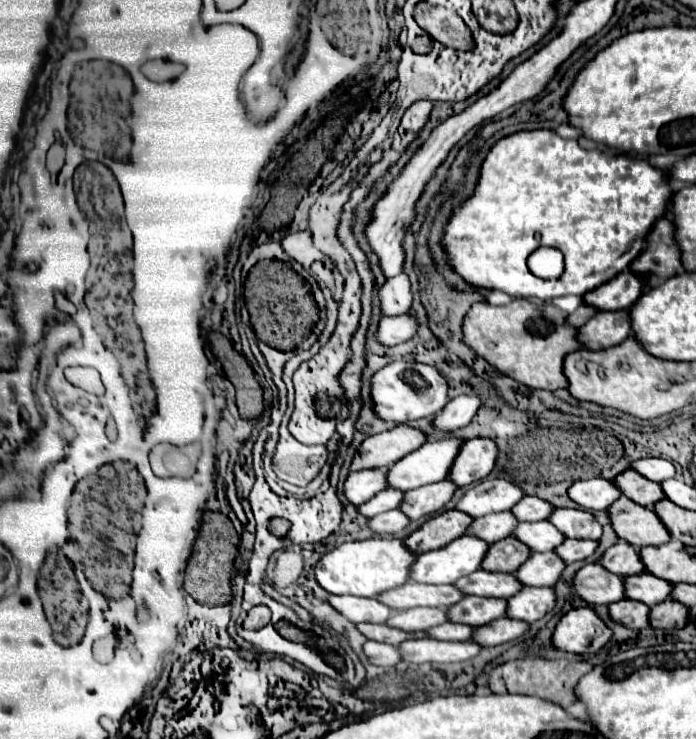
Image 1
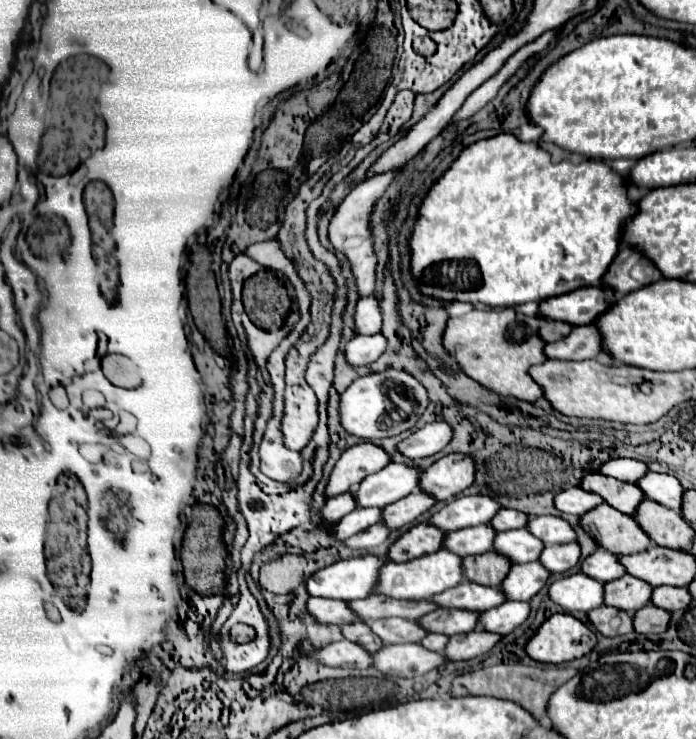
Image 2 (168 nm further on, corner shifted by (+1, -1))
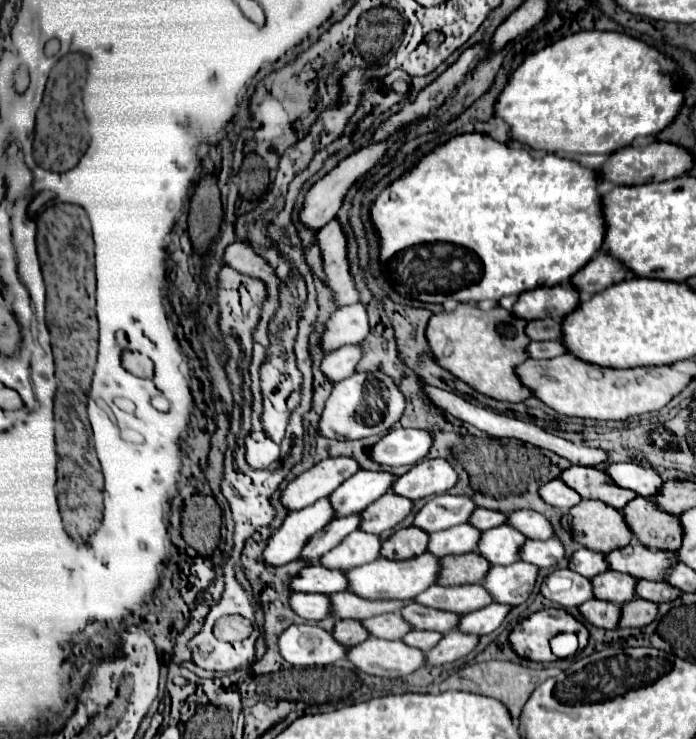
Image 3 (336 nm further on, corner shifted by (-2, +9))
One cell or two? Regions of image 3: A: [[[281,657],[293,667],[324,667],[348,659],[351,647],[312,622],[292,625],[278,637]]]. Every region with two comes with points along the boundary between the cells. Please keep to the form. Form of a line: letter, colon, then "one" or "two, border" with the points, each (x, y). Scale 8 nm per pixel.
A: one

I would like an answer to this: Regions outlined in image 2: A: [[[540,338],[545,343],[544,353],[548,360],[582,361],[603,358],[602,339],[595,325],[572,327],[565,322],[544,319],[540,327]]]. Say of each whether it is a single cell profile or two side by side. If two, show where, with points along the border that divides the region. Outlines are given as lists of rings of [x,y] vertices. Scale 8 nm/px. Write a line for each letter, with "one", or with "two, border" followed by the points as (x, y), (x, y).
A: two, border (572, 327), (564, 337), (546, 345)

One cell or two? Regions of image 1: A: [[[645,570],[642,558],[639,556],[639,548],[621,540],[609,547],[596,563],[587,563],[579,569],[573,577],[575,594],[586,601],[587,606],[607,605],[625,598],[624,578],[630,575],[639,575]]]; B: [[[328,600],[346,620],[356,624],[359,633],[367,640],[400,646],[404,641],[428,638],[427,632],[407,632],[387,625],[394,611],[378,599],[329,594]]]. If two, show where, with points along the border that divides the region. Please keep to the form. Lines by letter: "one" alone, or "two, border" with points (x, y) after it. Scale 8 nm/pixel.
A: two, border (597, 563), (609, 571), (616, 572), (625, 577)
B: two, border (356, 624), (358, 622), (386, 624)

